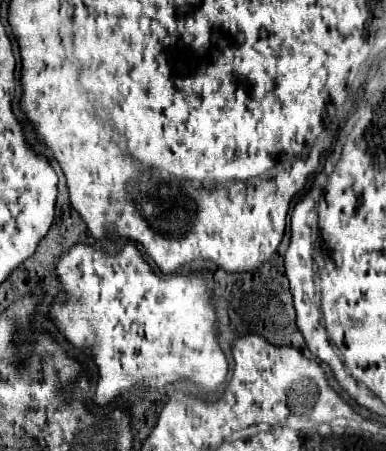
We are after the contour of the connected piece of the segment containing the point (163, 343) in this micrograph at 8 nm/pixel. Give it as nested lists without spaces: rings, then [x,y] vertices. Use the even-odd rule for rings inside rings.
[[[75,245],[57,261],[55,273],[67,291],[67,299],[63,303],[53,303],[51,315],[69,343],[83,347],[87,353],[91,349],[93,361],[99,369],[95,403],[107,405],[115,401],[123,389],[135,383],[161,387],[165,383],[175,383],[187,377],[203,385],[207,391],[213,391],[225,379],[228,359],[215,339],[217,317],[209,305],[209,295],[201,275],[157,277],[133,245],[125,245],[117,255],[105,255],[93,247]]]

